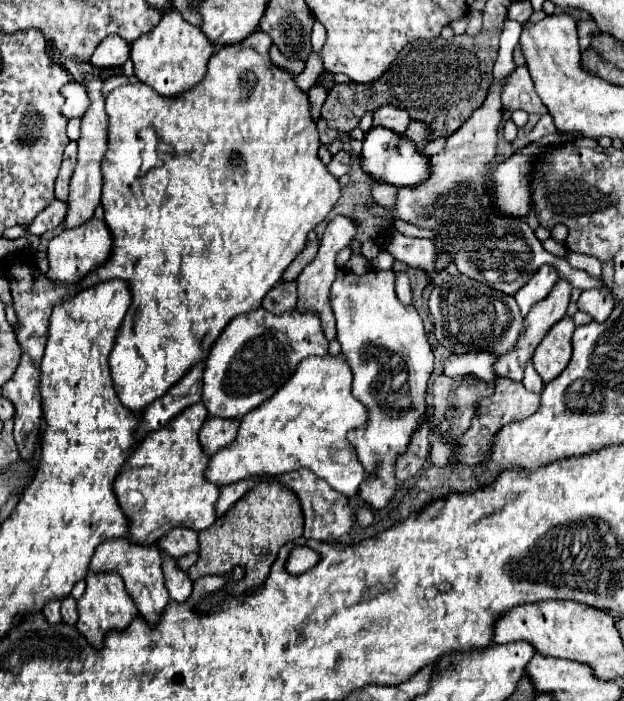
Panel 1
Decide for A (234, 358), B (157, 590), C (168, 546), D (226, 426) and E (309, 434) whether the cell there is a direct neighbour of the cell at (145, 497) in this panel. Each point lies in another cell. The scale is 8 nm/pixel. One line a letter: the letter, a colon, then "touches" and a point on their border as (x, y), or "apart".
A: touches (204, 407)
B: touches (139, 543)
C: touches (177, 527)
D: touches (199, 439)
E: touches (206, 478)

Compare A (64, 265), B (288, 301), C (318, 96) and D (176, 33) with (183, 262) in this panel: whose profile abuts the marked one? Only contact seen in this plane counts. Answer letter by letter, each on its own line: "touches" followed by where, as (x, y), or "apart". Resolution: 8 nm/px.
A: touches (108, 256)
B: touches (267, 293)
C: touches (310, 108)
D: touches (183, 91)

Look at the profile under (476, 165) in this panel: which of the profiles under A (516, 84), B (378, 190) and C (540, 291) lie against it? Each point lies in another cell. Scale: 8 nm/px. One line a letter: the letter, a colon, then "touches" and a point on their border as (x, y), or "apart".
A: touches (504, 86)
B: touches (391, 203)
C: touches (534, 274)

